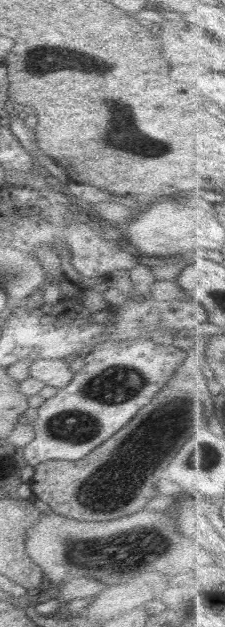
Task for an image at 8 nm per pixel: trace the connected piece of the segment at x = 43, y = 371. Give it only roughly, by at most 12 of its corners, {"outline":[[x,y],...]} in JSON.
{"outline":[[68,358],[33,360],[28,377],[56,389],[72,380]]}

